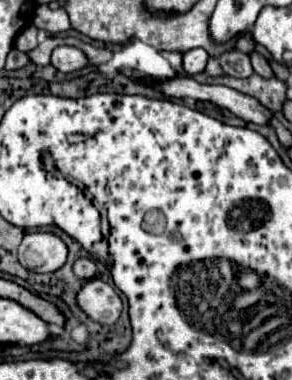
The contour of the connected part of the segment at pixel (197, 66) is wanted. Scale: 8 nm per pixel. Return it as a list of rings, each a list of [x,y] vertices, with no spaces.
[[[195,48],[195,50],[189,50],[185,56],[183,56],[183,68],[187,74],[197,74],[197,72],[203,72],[205,70],[205,64],[209,60],[209,54],[203,50],[203,48]]]

